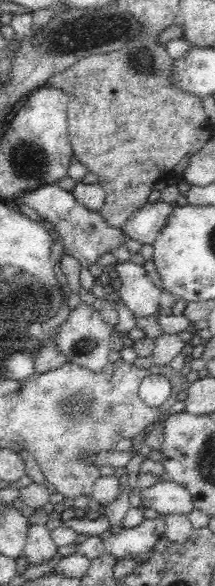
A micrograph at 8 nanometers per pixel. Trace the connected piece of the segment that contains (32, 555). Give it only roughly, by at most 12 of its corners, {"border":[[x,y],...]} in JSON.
{"border":[[28,525],[21,556],[29,565],[54,559],[58,546],[45,525]]}

